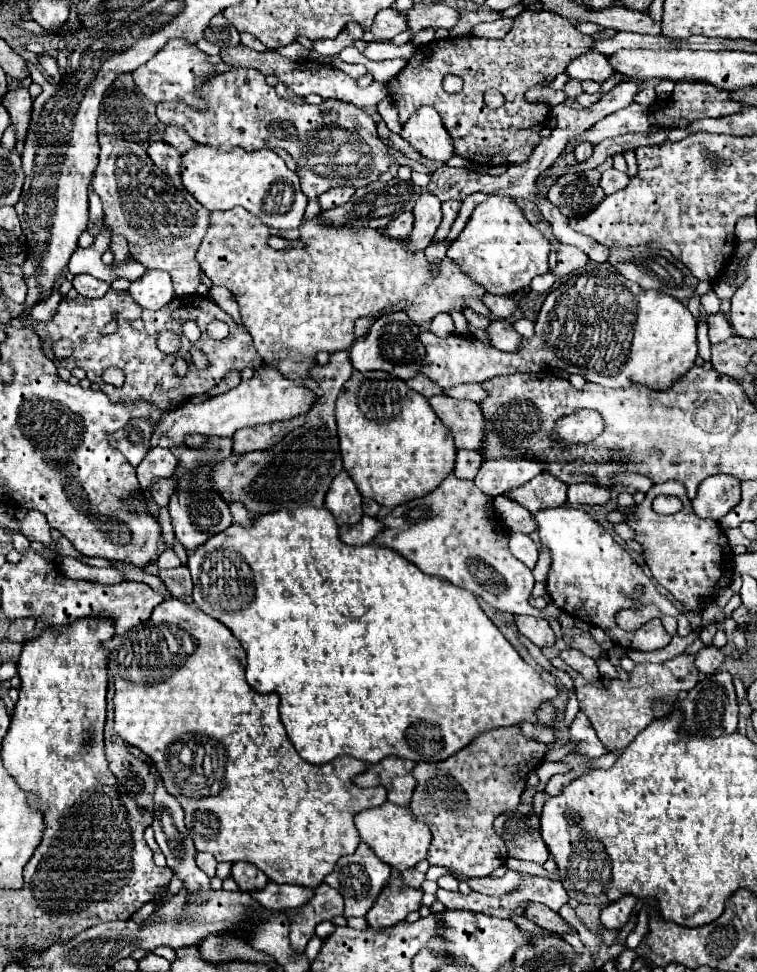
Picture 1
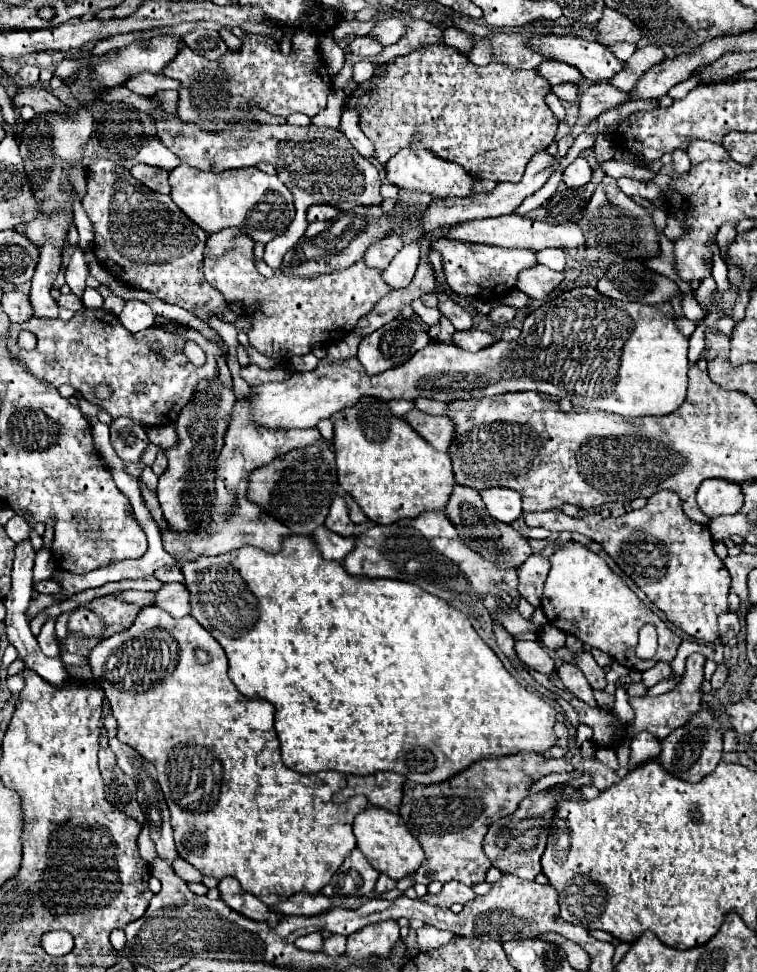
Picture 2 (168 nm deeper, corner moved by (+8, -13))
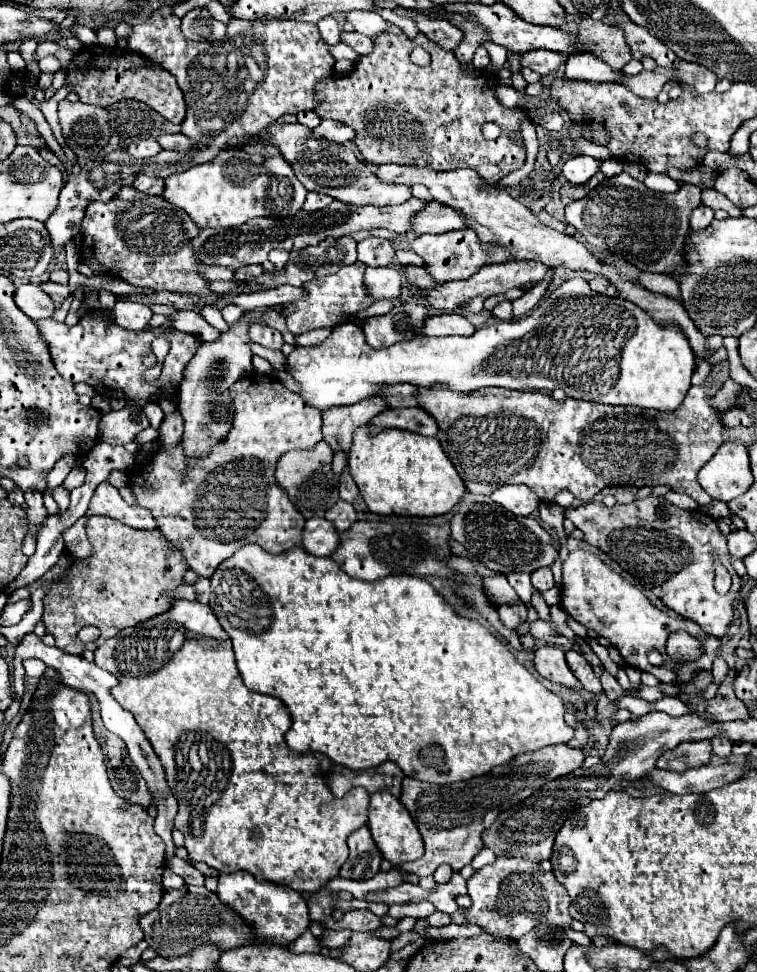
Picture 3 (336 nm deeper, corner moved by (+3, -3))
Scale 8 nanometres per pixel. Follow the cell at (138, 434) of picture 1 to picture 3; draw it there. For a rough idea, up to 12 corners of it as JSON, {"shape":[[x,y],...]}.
{"shape":[[137,405],[101,417],[99,439],[133,443],[149,427]]}

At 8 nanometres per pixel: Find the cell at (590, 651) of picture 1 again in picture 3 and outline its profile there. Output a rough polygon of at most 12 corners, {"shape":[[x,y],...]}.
{"shape":[[603,669],[601,685],[605,695],[613,701],[625,695],[617,679]]}

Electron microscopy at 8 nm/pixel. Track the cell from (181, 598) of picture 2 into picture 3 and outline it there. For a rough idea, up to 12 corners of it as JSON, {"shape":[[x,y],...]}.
{"shape":[[209,579],[193,583],[199,603],[209,603]]}

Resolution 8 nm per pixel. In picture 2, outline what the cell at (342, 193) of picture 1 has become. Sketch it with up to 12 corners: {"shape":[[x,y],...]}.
{"shape":[[314,205],[306,211],[308,223],[332,221],[338,209]]}

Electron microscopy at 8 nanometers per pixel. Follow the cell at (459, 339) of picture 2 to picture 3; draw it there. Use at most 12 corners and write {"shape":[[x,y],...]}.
{"shape":[[457,313],[429,317],[421,335],[471,335],[475,325]]}

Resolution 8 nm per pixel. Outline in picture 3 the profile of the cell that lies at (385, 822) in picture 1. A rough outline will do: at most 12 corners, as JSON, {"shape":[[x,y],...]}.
{"shape":[[387,791],[369,799],[367,827],[391,865],[423,857],[409,811]]}

